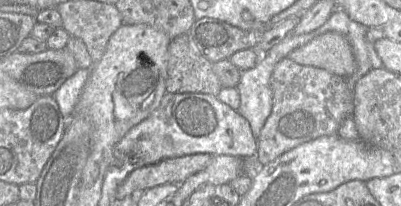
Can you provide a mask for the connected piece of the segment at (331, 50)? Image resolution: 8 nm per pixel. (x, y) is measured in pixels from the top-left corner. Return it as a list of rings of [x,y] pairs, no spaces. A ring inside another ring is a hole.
[[[338,32],[315,37],[289,54],[298,64],[325,69],[349,78],[357,70],[357,63],[348,39]]]

